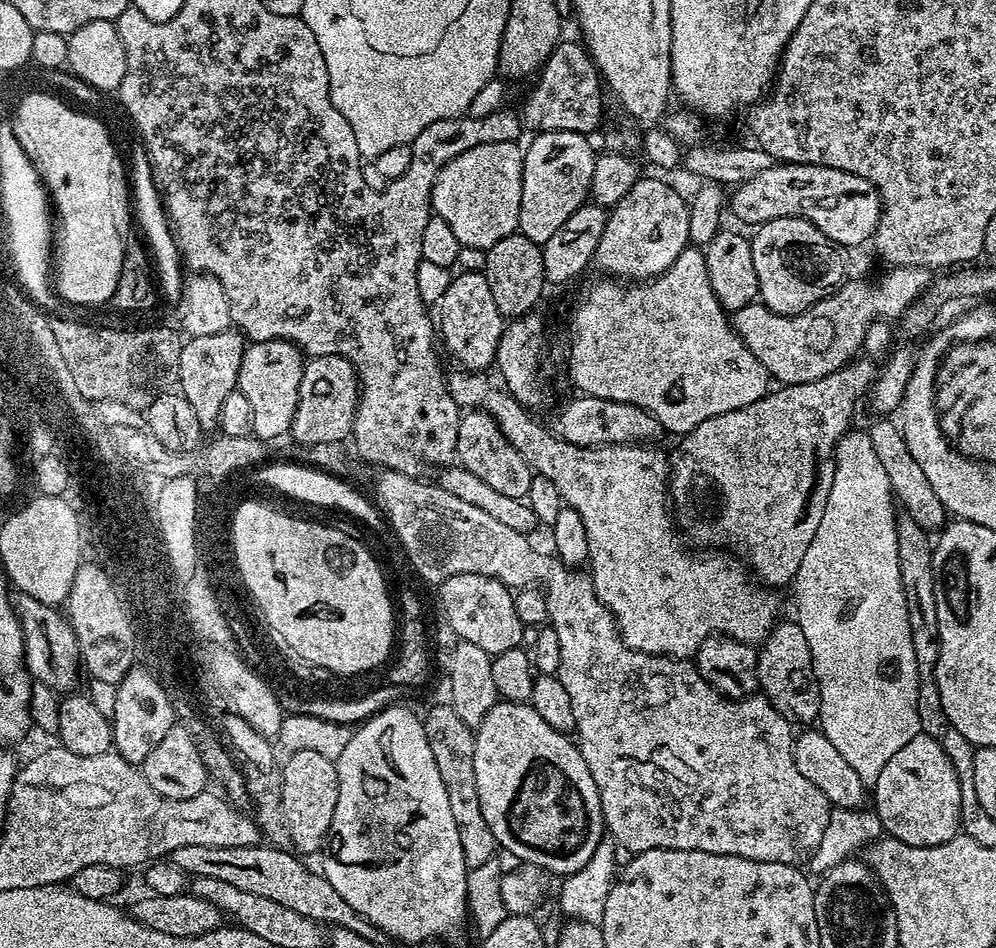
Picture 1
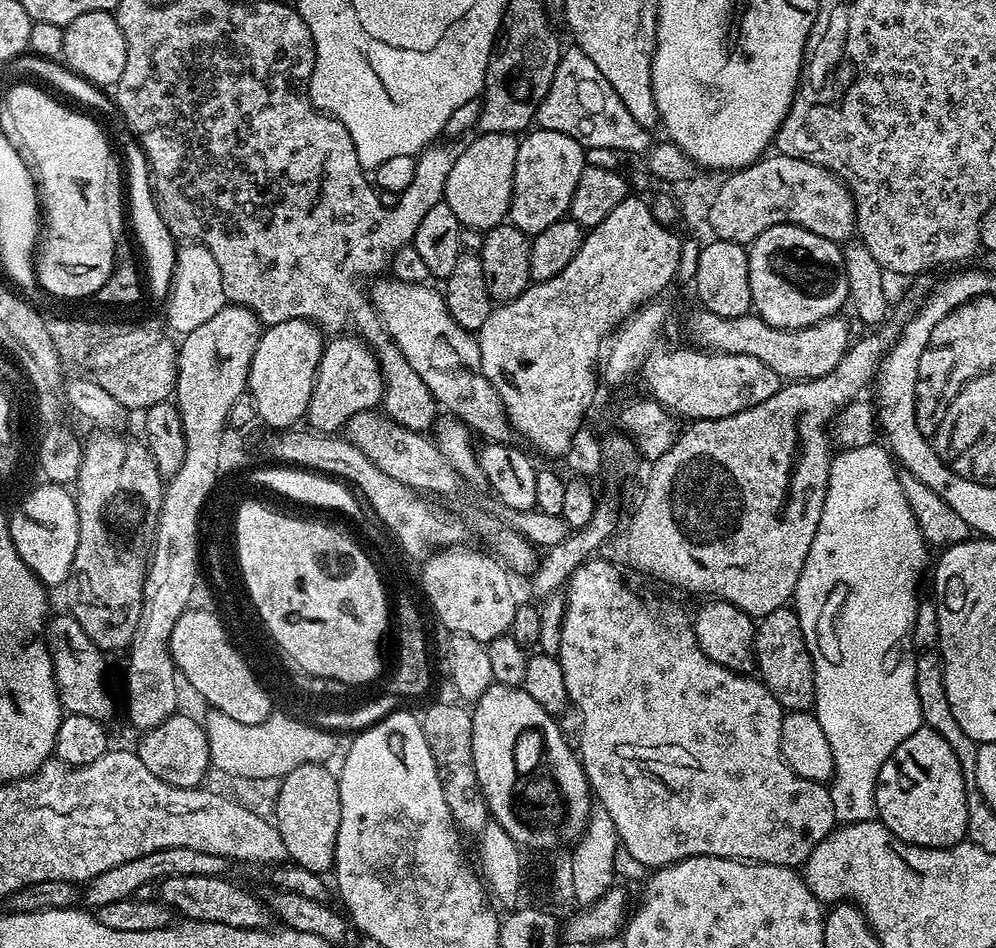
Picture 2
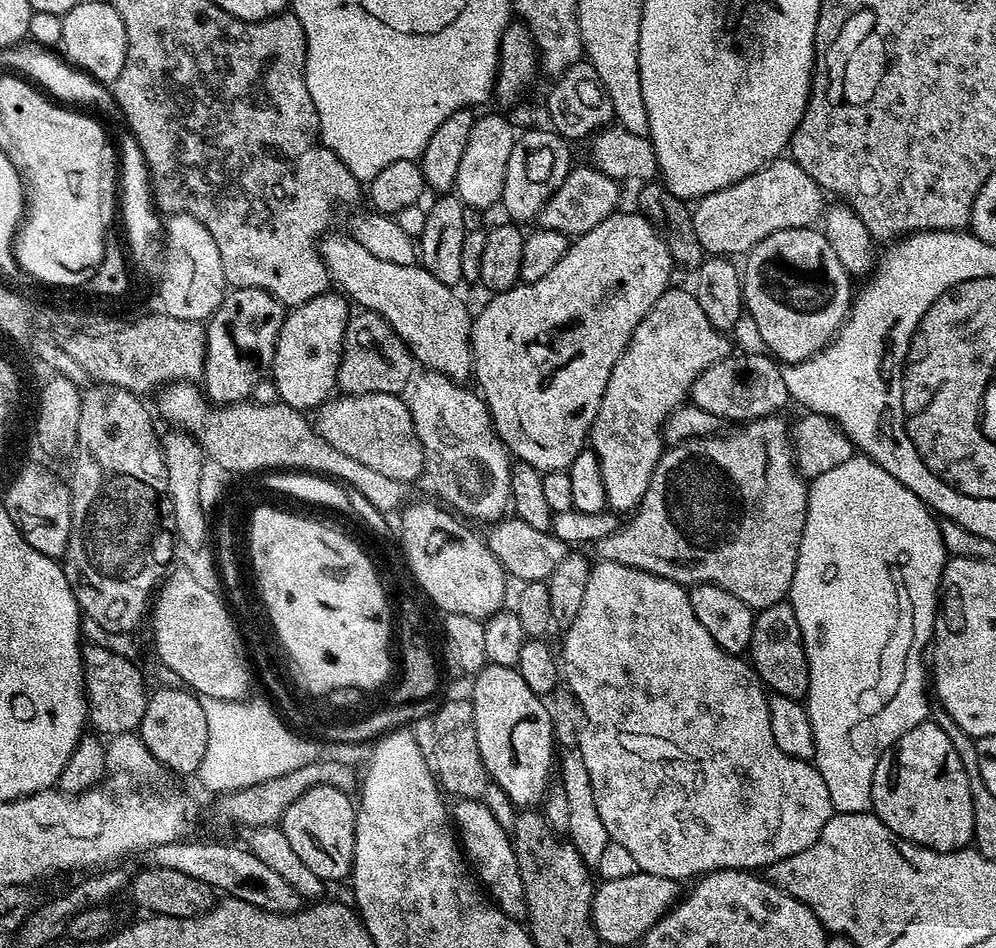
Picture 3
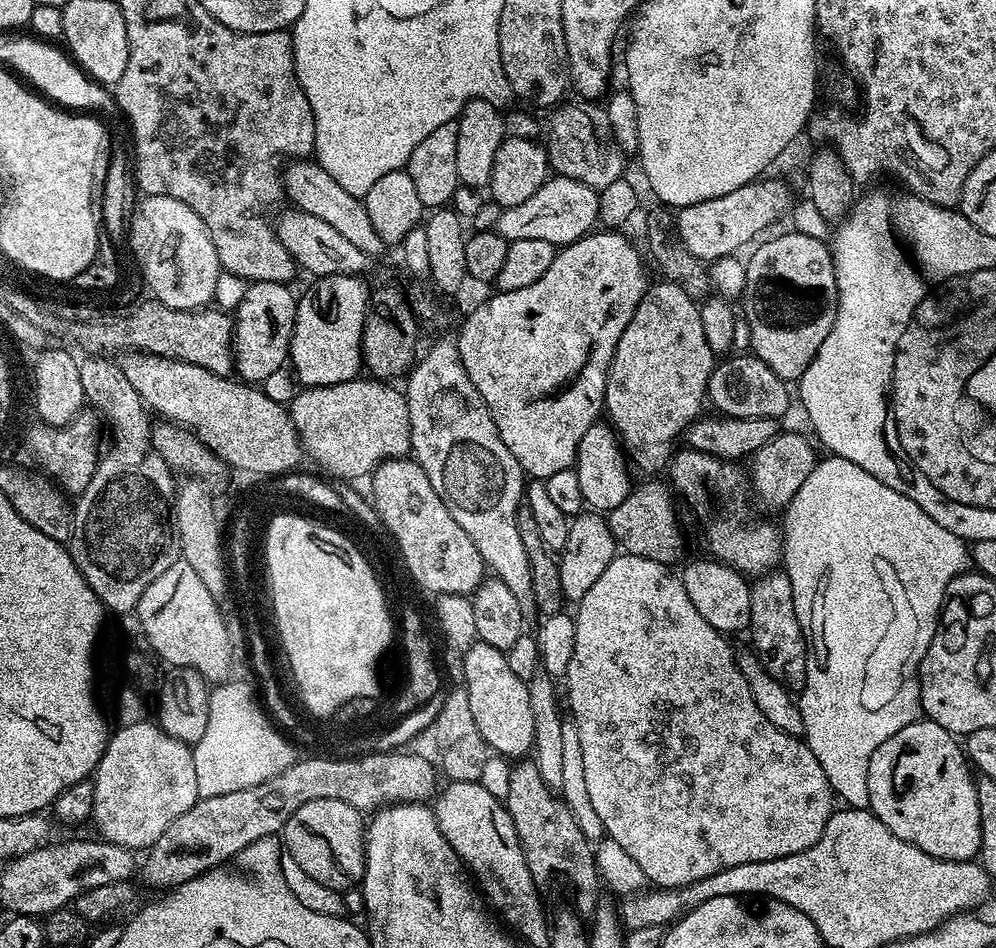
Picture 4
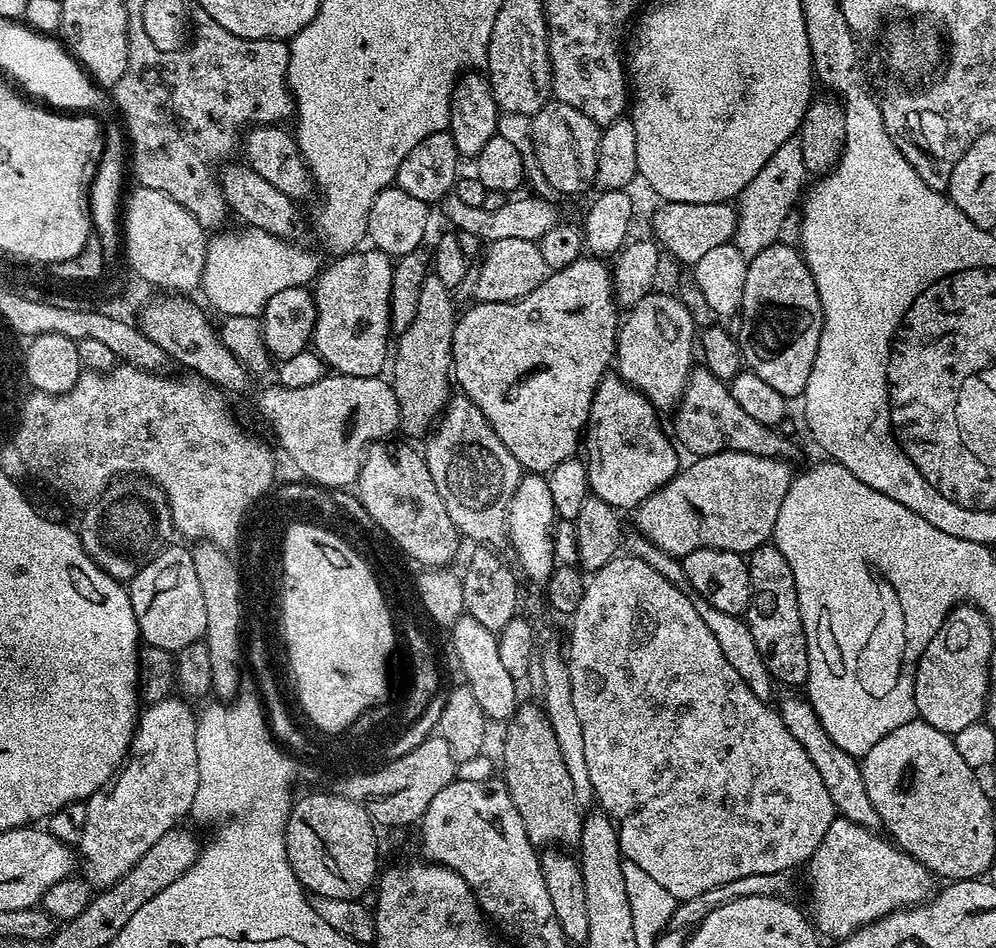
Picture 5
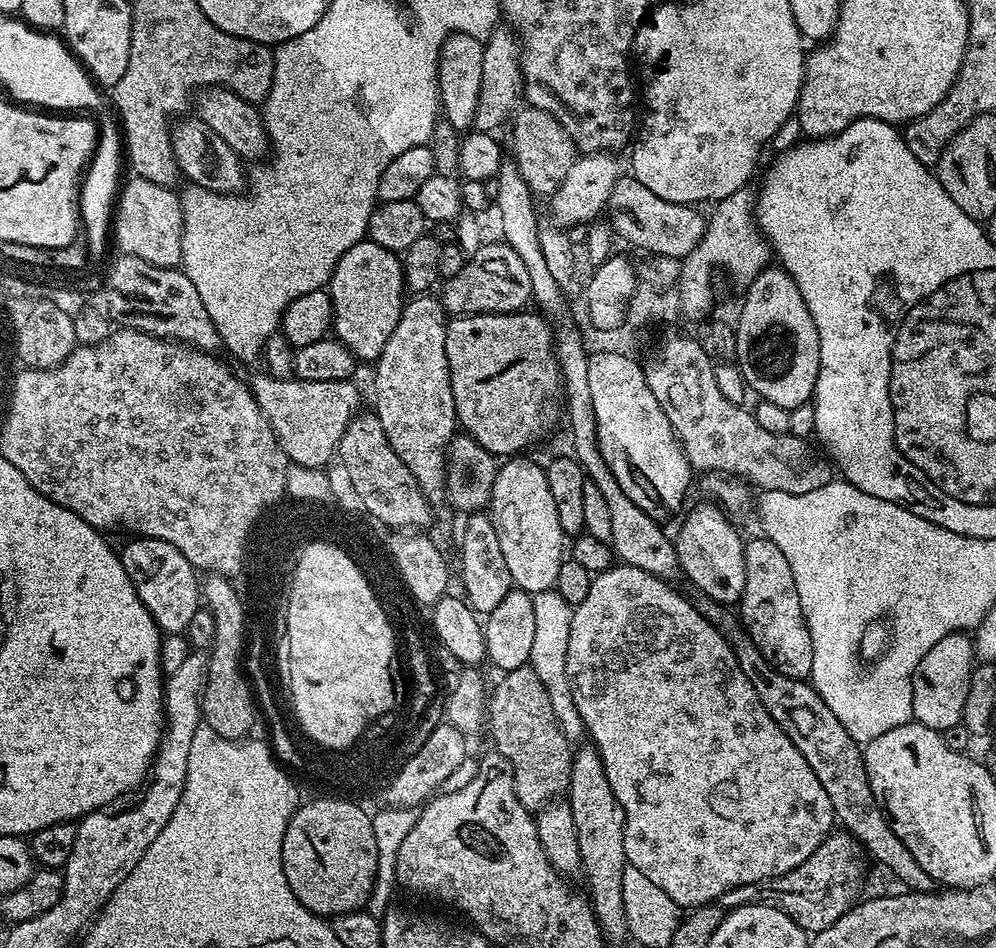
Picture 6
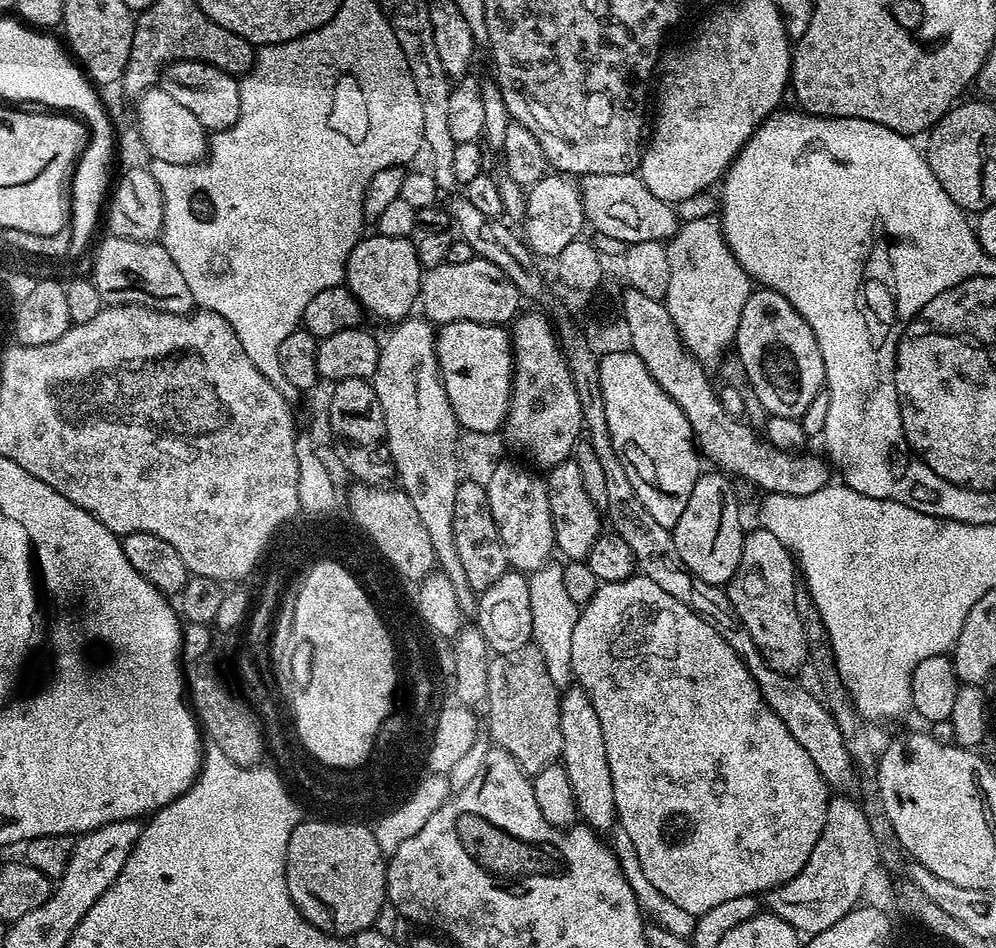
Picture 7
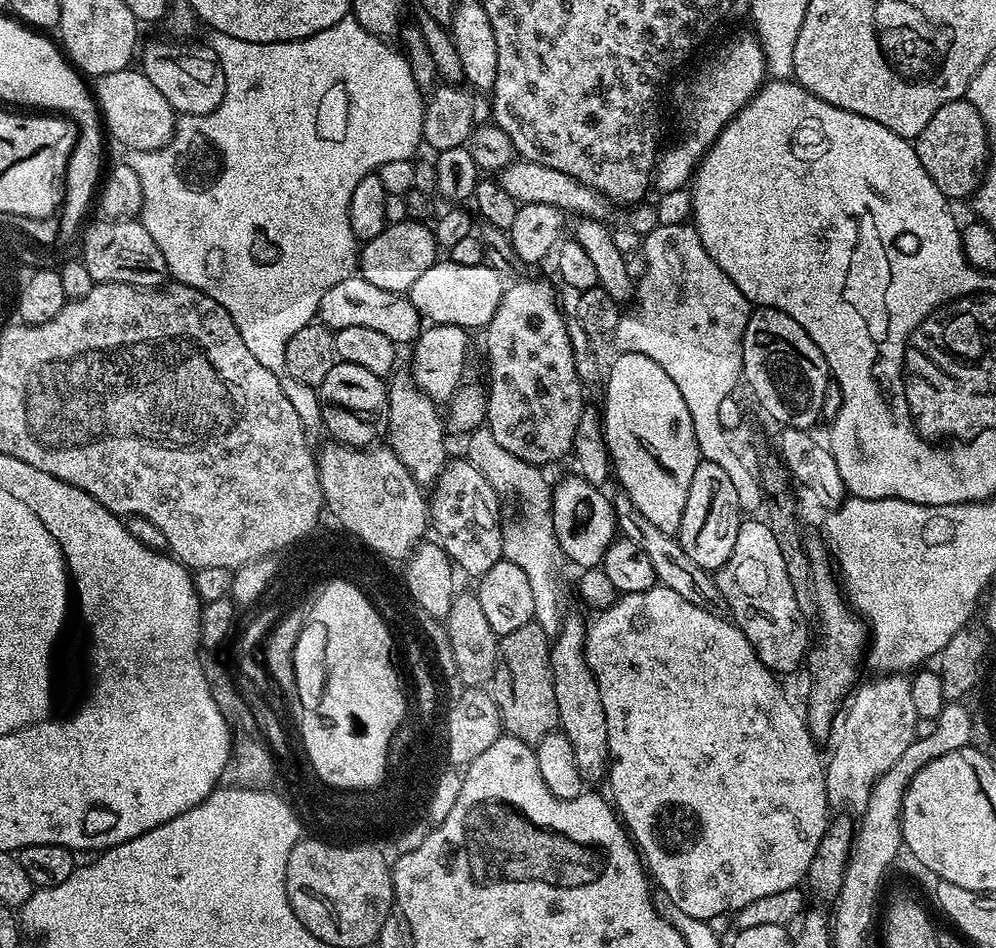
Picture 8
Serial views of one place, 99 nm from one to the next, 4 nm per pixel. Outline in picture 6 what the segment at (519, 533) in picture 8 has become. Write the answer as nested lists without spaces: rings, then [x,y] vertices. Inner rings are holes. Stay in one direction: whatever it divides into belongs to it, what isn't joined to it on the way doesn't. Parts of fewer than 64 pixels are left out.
[[[557,590],[539,592],[532,596],[534,606],[534,642],[530,646],[530,658],[528,664],[538,678],[542,686],[546,686],[546,695],[550,697],[550,707],[554,710],[554,718],[558,718],[558,726],[562,726],[562,734],[569,742],[585,739],[584,723],[578,714],[578,706],[574,706],[574,690],[570,690],[570,678],[566,674],[566,646],[570,646],[570,622],[572,621],[573,605],[568,604]]]

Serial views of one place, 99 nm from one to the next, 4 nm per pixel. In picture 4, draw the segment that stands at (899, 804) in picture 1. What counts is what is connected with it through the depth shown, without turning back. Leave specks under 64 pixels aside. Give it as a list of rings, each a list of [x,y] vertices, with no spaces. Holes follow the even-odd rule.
[[[918,719],[874,750],[868,771],[868,808],[895,836],[934,858],[975,861],[980,855],[980,811],[974,772],[961,741],[938,722]]]

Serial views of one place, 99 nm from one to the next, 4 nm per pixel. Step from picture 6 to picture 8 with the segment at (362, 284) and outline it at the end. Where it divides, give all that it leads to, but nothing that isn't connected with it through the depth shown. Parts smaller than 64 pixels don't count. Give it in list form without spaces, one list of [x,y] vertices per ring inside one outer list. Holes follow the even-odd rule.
[[[403,220],[397,224],[388,224],[378,234],[378,238],[363,241],[358,252],[358,272],[382,290],[407,293],[424,271],[430,270],[438,262],[436,233],[427,223],[416,220]]]

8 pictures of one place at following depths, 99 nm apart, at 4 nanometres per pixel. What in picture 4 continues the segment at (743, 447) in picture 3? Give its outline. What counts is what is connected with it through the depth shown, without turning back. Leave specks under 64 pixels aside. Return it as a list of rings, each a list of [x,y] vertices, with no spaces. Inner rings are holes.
[[[689,446],[684,450],[673,455],[666,476],[671,491],[684,499],[685,506],[704,527],[707,555],[728,564],[735,572],[743,572],[748,578],[759,578],[773,571],[782,560],[782,532],[777,525],[775,528],[764,520],[748,520],[748,504],[744,501],[746,476],[743,471],[740,473],[740,464]]]

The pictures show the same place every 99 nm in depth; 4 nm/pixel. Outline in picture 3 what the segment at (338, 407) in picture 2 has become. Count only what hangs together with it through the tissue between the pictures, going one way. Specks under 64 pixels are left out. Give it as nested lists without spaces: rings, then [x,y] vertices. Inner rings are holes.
[[[360,310],[349,315],[346,334],[344,335],[344,353],[338,366],[336,388],[343,395],[358,394],[394,394],[400,396],[413,383],[414,373],[418,368],[412,359],[412,352],[398,338],[398,334],[377,312]]]

